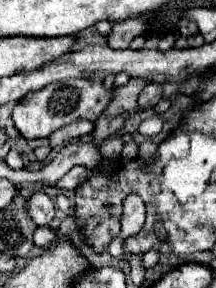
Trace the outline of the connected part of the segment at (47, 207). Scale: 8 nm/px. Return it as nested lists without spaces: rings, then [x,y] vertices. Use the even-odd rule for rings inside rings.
[[[34,192],[26,200],[26,210],[28,210],[28,216],[32,216],[38,226],[48,226],[54,218],[54,212],[56,212],[54,202],[44,192]]]

